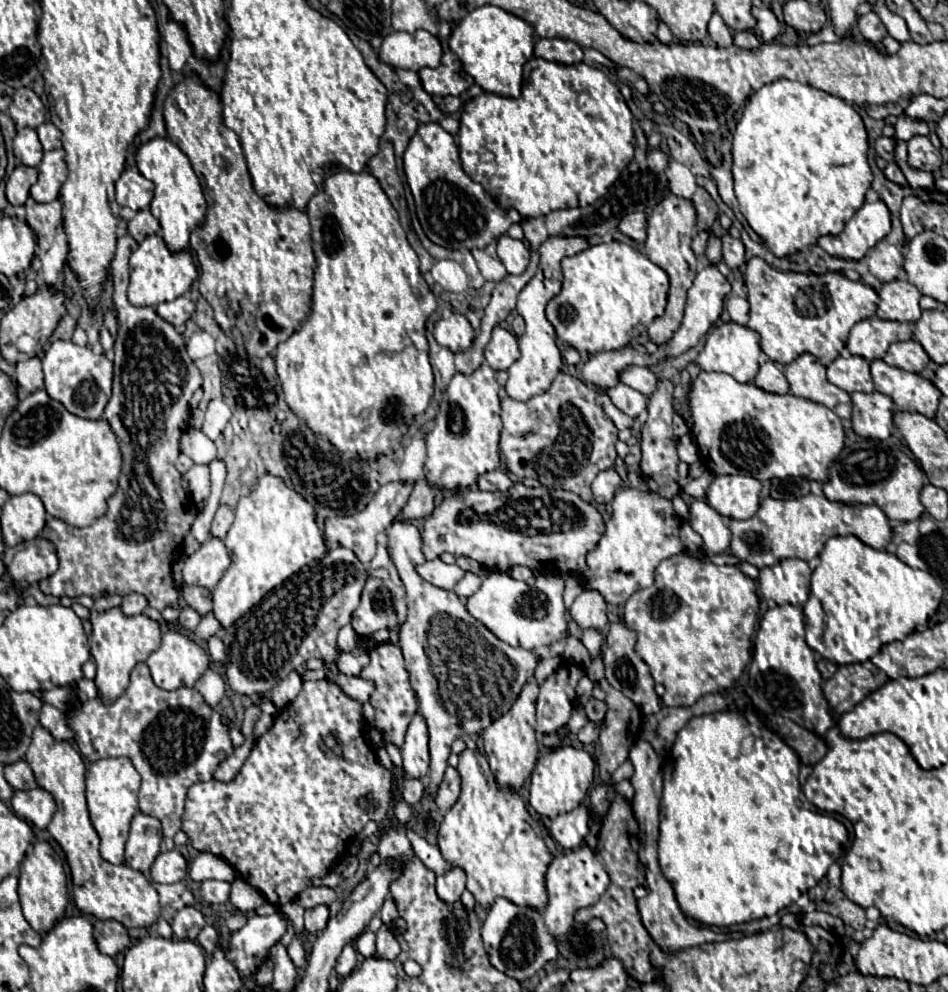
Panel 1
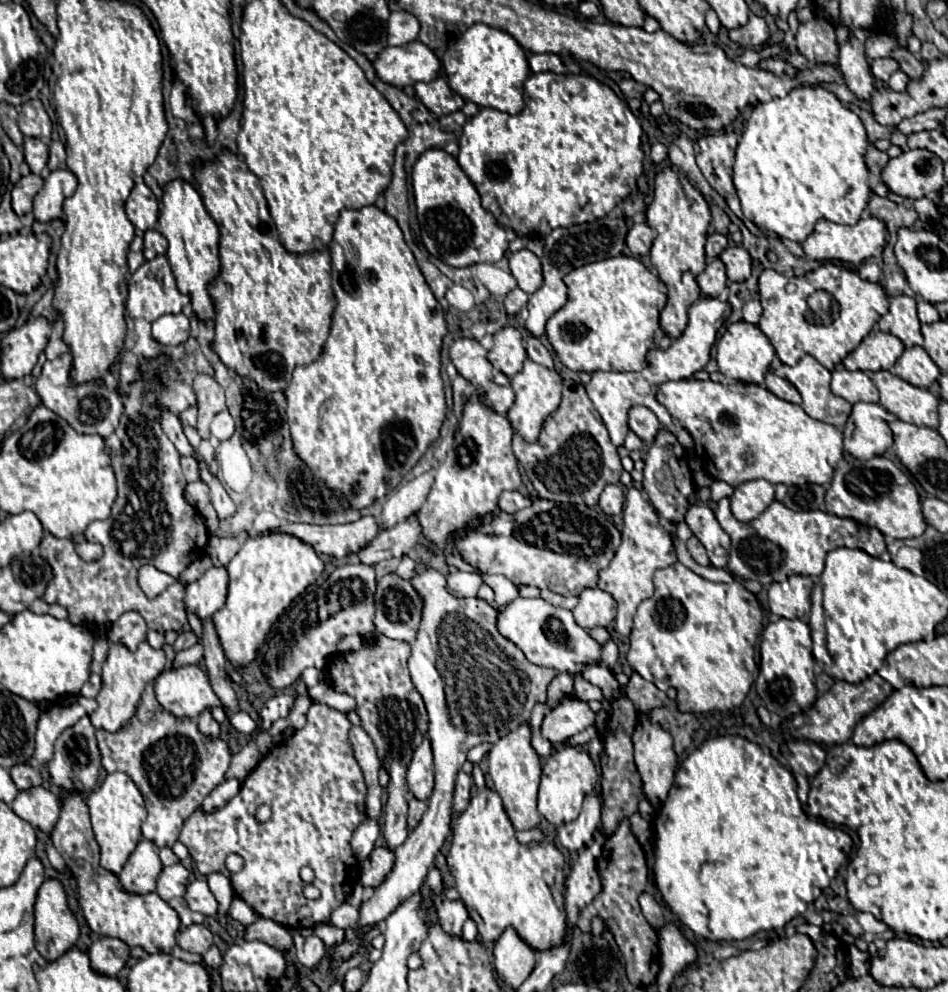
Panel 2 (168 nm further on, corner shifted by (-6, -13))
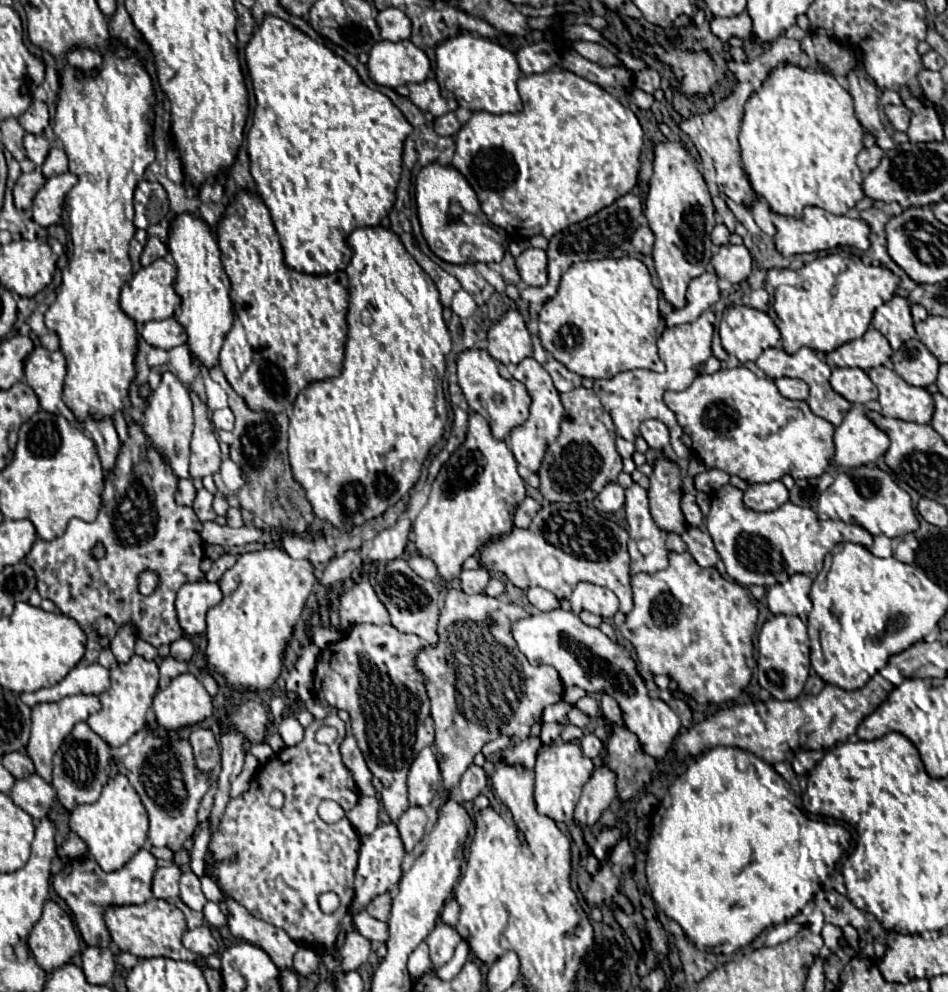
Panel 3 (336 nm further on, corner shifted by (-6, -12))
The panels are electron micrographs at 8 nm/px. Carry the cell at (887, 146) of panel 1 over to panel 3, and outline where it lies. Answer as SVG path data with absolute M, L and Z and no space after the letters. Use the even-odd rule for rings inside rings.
M874 145L874 147L870 147L870 149L862 149L862 151L858 153L858 167L862 169L862 173L868 175L874 167L878 167L882 155L884 155L884 151L882 151L878 145Z

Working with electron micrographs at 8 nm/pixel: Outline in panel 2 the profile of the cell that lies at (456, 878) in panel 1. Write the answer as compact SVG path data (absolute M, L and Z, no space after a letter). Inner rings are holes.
M444 900L436 908L436 922L450 936L460 936L462 934L462 926L464 926L466 918L468 918L466 906L460 900L456 900L456 902Z

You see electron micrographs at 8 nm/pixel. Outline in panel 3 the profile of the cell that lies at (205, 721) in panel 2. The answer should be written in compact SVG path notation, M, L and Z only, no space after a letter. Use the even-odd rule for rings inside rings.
M196 727L192 729L190 743L194 749L194 757L198 761L198 769L204 773L214 771L220 763L220 747L214 731L208 727Z

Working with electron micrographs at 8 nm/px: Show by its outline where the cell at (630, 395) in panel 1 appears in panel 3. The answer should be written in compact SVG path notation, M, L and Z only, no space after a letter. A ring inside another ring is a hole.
M658 419L642 421L642 425L640 425L640 435L646 439L646 443L648 443L652 449L662 451L664 447L670 445L668 429L666 429L666 425L664 425L662 421L658 421Z

